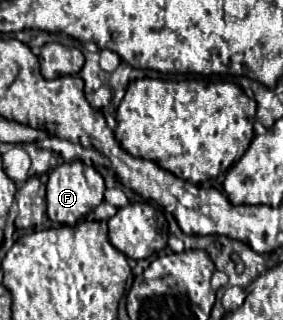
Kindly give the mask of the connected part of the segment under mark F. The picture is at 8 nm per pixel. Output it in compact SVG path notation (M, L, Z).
M81 160L63 162L51 170L47 182L47 216L51 222L73 226L101 202L103 190L87 184Z

